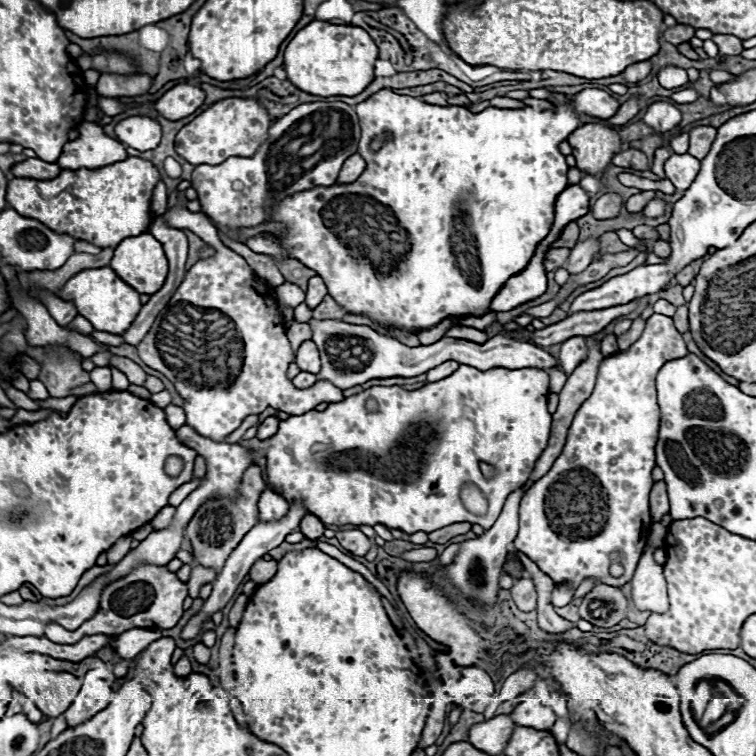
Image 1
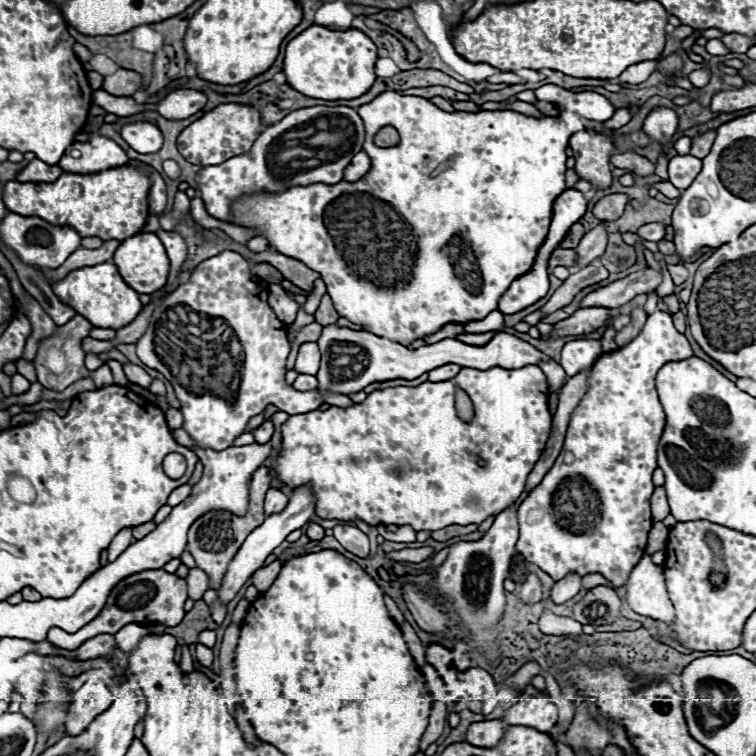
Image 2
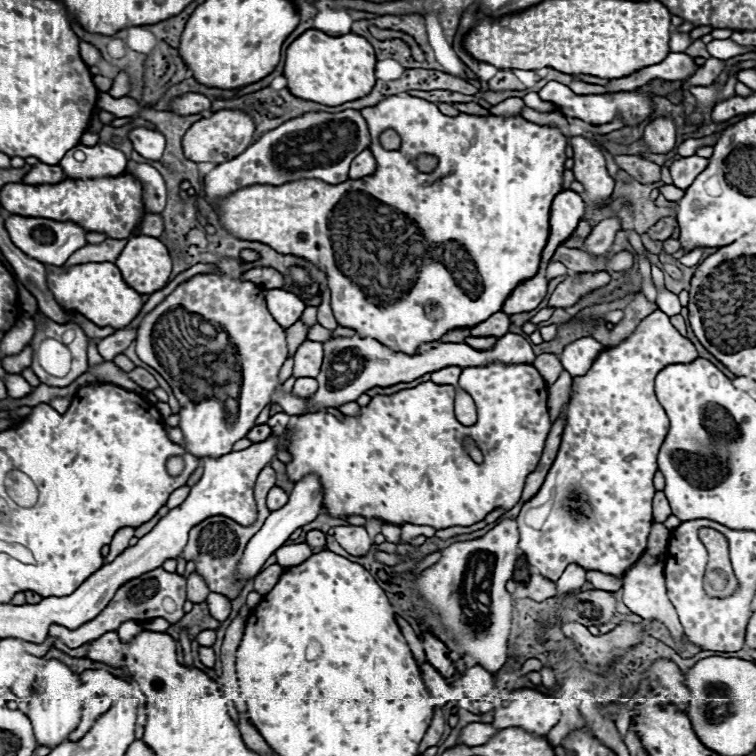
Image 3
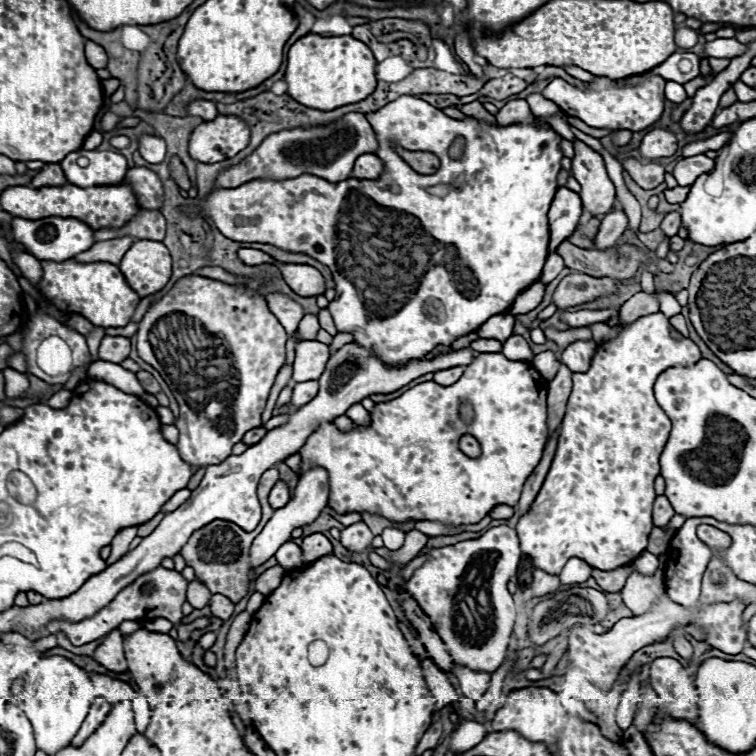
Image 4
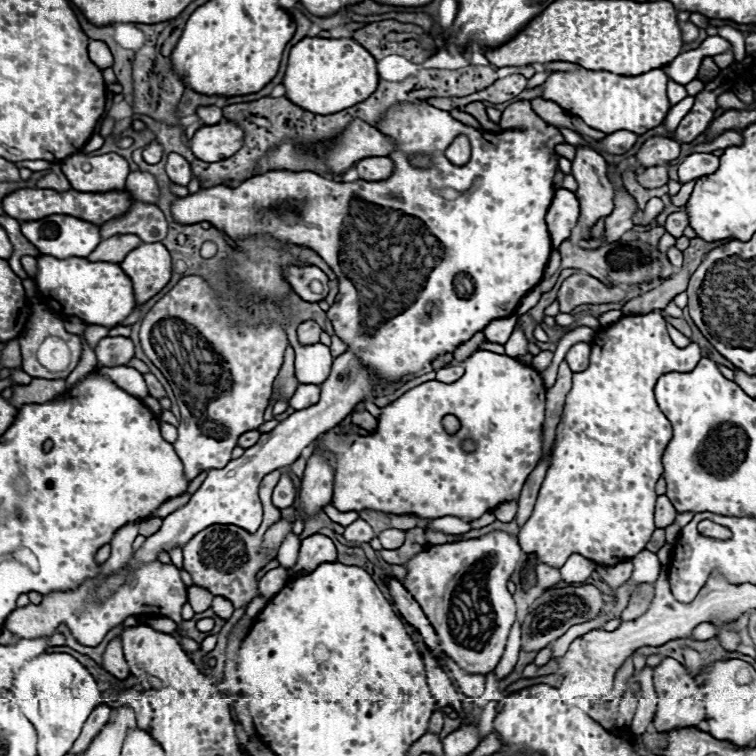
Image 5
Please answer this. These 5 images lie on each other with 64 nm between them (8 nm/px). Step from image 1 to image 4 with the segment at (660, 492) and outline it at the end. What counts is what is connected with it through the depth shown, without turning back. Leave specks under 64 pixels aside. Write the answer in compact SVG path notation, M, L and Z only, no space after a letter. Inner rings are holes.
M658 496L656 502L654 502L654 526L664 528L674 514L676 514L676 512L674 512L674 508L670 506L668 498L666 498L666 496Z

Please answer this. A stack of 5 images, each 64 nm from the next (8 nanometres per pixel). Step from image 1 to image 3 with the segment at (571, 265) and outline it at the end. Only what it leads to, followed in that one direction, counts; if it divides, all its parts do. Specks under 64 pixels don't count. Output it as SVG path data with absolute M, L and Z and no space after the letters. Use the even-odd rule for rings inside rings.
M610 216L602 222L598 222L592 230L592 234L586 238L586 244L582 250L590 252L590 254L606 254L610 250L610 246L614 244L614 236L622 230L620 218L618 216Z

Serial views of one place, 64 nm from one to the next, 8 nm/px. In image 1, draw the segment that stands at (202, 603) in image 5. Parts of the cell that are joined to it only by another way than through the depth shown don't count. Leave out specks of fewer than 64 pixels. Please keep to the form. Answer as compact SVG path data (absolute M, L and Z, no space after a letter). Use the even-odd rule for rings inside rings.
M194 566L194 568L192 568L192 574L190 574L190 580L186 582L186 584L188 584L188 594L190 594L192 598L198 598L200 588L202 588L204 584L210 584L214 578L216 578L214 570L204 568L204 566Z

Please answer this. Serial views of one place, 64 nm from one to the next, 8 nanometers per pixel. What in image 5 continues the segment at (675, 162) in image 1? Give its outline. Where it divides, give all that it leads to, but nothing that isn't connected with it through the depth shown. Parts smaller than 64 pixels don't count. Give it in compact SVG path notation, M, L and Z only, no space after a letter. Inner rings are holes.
M694 152L690 154L680 166L678 166L678 176L680 182L690 182L690 180L698 180L706 174L714 174L714 170L718 170L718 158L714 154L704 154L704 152Z

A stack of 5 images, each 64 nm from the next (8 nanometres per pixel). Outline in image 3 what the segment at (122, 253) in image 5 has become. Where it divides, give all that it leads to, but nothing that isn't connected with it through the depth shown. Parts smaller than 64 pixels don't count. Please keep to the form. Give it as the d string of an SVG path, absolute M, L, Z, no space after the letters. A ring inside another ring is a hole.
M108 238L102 244L88 244L80 250L76 250L64 264L64 268L74 264L86 264L86 262L116 262L118 254L124 250L128 240L114 240Z

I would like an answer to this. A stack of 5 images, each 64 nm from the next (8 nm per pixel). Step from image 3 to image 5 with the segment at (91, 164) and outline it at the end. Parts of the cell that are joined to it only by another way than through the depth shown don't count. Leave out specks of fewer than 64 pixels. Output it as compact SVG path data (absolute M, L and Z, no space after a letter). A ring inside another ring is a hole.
M74 154L62 162L62 172L66 174L74 190L110 192L126 188L126 176L130 168L128 162L118 154L102 154L102 156ZM84 160L92 164L90 172L82 170Z

